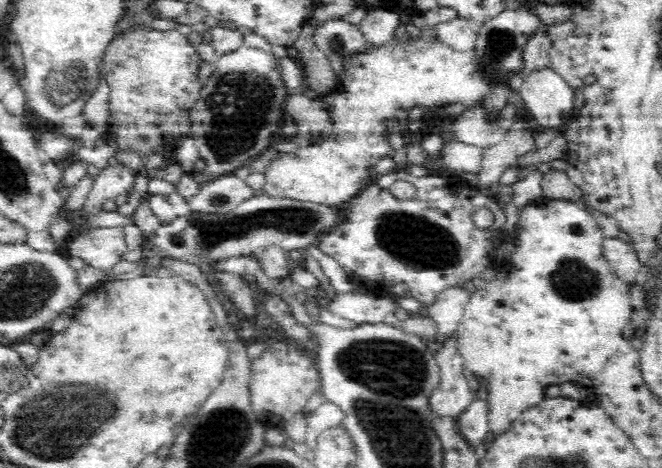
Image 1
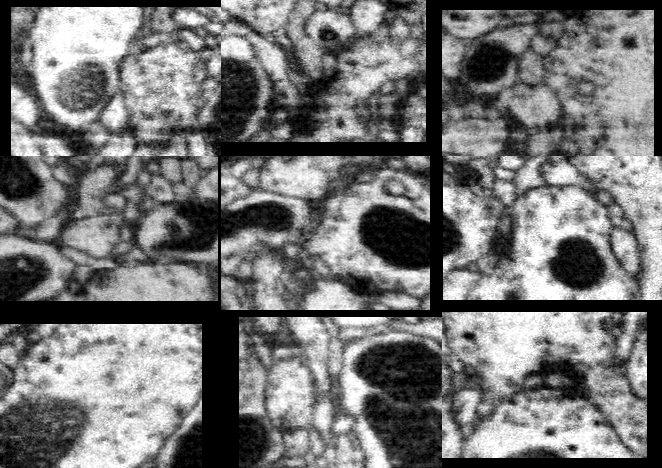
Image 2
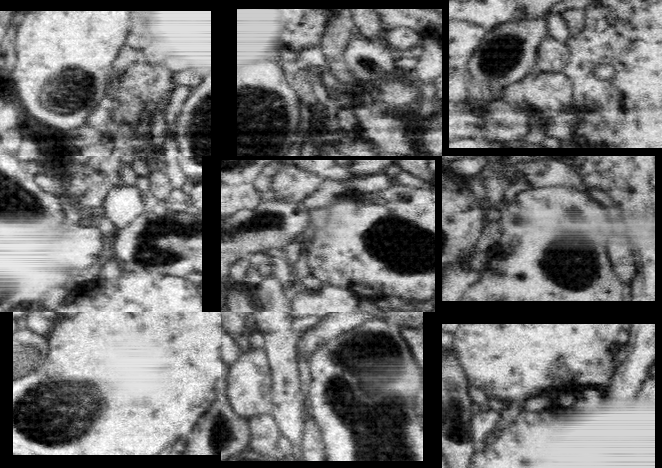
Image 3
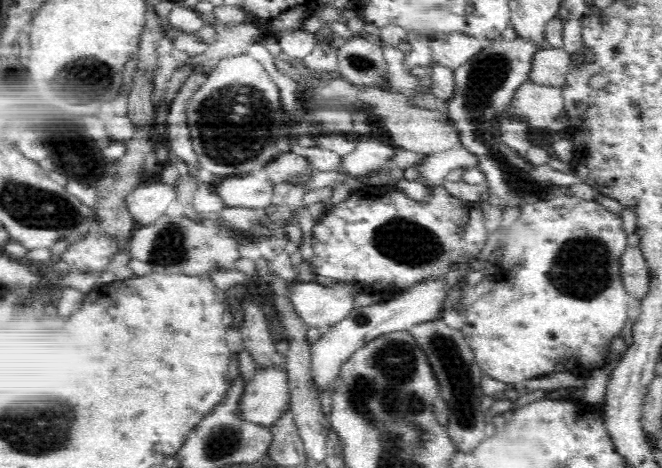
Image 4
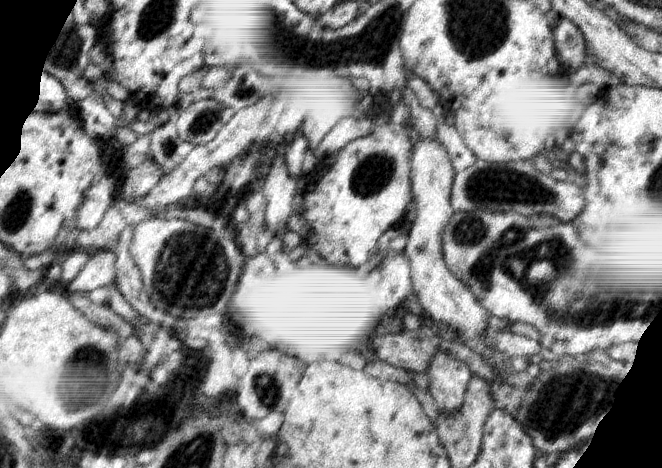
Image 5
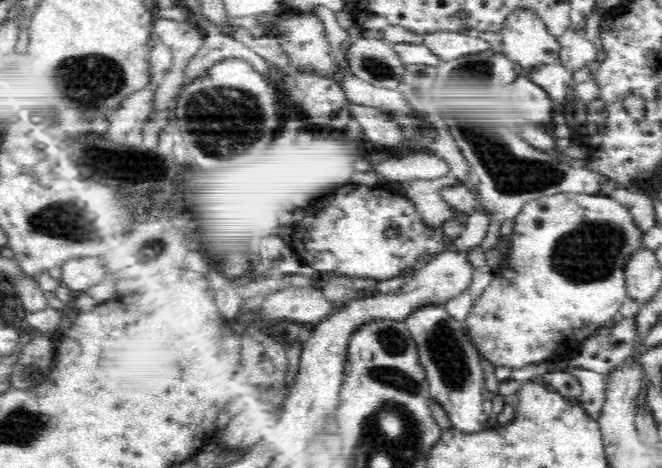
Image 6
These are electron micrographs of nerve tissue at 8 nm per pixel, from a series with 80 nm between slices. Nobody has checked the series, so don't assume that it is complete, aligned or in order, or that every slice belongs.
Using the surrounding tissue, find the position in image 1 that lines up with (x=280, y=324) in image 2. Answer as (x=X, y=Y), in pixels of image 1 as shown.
(x=262, y=319)

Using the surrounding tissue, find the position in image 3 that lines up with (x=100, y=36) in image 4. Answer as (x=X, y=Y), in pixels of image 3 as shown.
(x=90, y=47)

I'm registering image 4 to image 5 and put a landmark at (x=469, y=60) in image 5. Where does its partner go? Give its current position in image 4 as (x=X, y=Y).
(x=549, y=275)

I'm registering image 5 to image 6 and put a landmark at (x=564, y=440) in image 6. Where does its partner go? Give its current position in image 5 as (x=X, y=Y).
(x=630, y=123)

